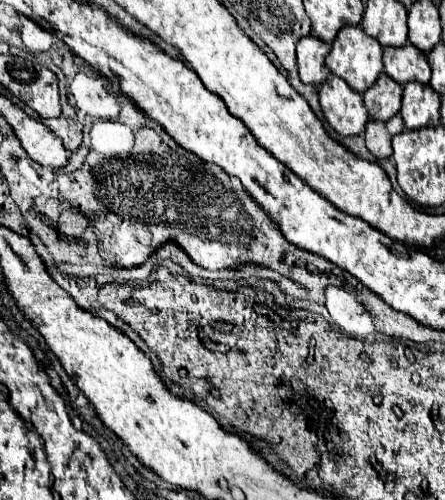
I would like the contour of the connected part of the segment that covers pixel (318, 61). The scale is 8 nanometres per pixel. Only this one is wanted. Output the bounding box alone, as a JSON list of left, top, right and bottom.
[296,35,330,85]

